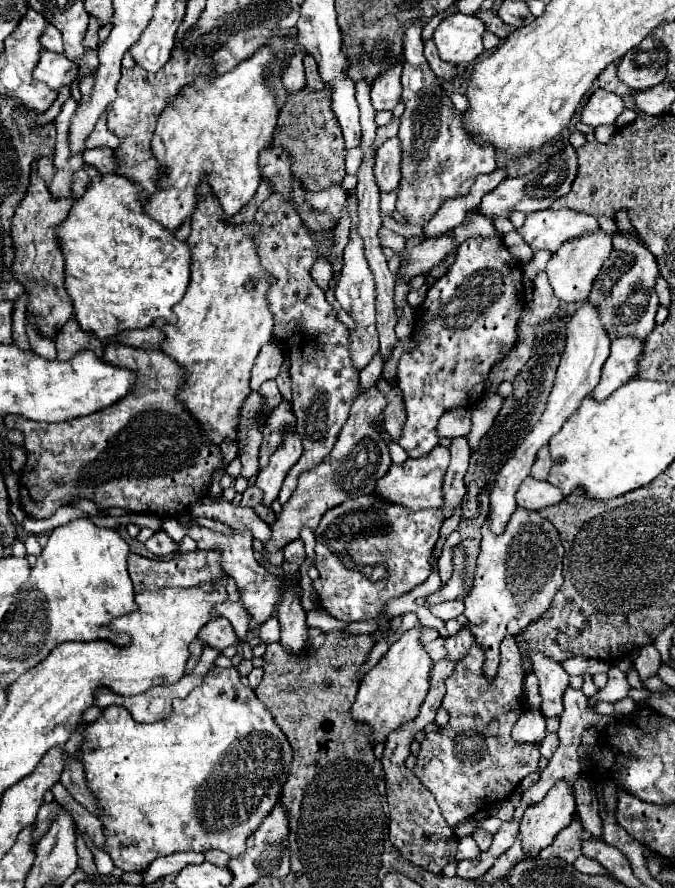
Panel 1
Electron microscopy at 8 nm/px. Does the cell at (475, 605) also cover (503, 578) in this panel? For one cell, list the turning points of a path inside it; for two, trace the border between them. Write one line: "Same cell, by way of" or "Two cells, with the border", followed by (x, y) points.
Same cell, by way of (489, 593)

